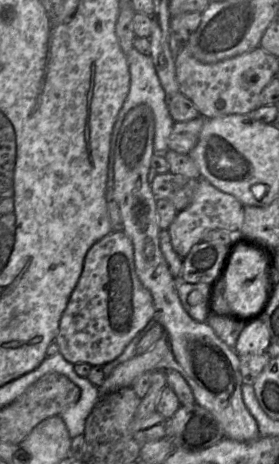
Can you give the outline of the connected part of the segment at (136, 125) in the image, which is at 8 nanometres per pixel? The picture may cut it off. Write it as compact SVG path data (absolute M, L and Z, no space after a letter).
M137 105L126 114L115 147L113 194L120 209L122 231L133 244L136 274L152 295L155 309L153 319L163 327L163 333L150 350L113 369L99 387L100 398L131 387L144 373L175 370L190 386L196 403L210 411L218 420L226 438L237 441L255 440L261 435L255 418L242 398L240 356L215 334L207 322L198 322L185 311L177 293L177 279L171 274L160 248L161 228L156 209L157 198L148 181L151 158L155 153L154 133L154 115L148 105Z

